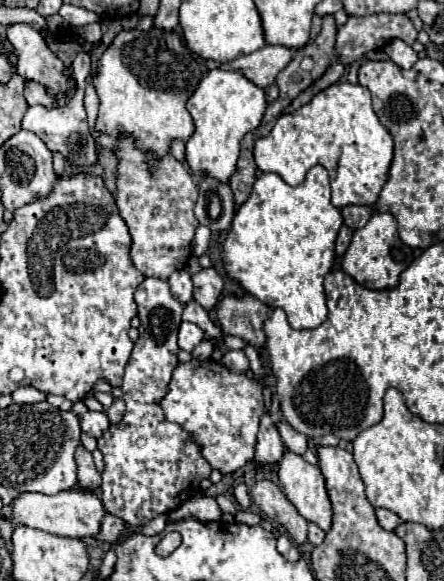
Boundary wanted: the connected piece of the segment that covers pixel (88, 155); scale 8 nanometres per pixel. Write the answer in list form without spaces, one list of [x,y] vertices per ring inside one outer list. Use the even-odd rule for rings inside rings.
[[[80,53],[73,61],[73,77],[77,83],[77,90],[73,99],[65,107],[45,109],[41,105],[35,105],[35,107],[29,107],[23,117],[23,127],[27,131],[37,133],[37,137],[41,137],[41,141],[45,141],[45,145],[49,145],[51,151],[61,153],[65,161],[69,161],[71,165],[77,165],[77,167],[89,167],[89,165],[97,163],[97,141],[93,139],[93,135],[89,131],[87,113],[84,108],[85,82],[91,72],[91,63],[87,53]]]

